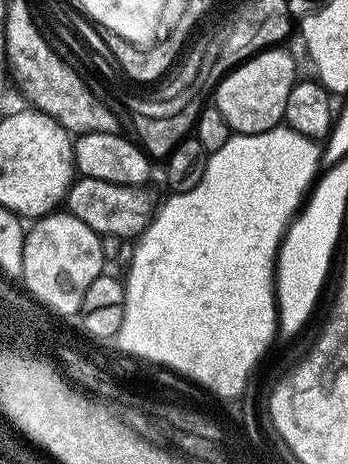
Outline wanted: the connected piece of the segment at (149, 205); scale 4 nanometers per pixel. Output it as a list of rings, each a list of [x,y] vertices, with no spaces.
[[[78,177],[70,184],[70,192],[64,203],[69,214],[84,221],[84,225],[98,235],[115,235],[122,240],[133,240],[145,231],[156,214],[156,202],[146,190],[145,186],[129,187],[116,185],[112,181],[96,181],[96,177]]]

